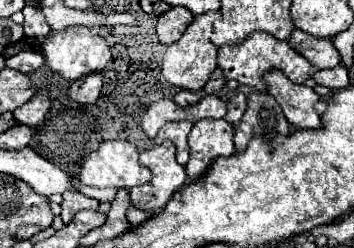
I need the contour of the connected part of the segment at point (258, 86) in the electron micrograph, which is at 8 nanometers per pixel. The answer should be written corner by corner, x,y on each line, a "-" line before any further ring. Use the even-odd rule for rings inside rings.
256,32
238,46
218,48
218,68
222,68
226,80
236,80
242,86
250,86
254,92
264,92
264,72
280,70
296,84
302,84
312,72
312,64
302,54
292,50
286,40
276,40
266,32

